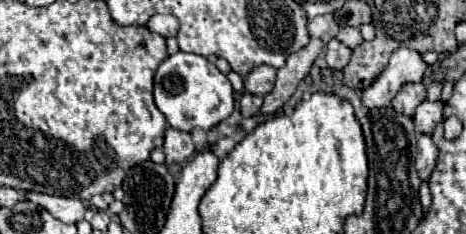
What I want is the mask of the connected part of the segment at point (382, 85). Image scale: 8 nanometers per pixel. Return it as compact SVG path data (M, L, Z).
M398 48L386 68L378 74L378 78L364 90L360 90L360 100L366 108L382 108L388 106L390 100L398 94L402 84L406 82L422 82L426 72L426 64L422 56L414 50Z

